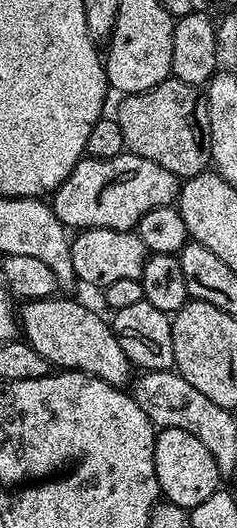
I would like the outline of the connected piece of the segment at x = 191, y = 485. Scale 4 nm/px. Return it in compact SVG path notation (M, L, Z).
M162 427L155 436L154 464L160 495L174 506L180 506L182 510L189 512L197 504L202 504L207 497L213 496L215 490L220 489L221 475L217 460L213 460L209 448L205 448L205 444L201 444L201 440L193 436L193 432Z

